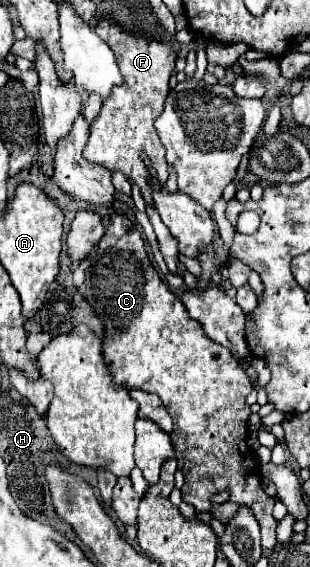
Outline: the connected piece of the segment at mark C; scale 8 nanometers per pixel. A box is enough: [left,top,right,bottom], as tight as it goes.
[85,214,277,548]

